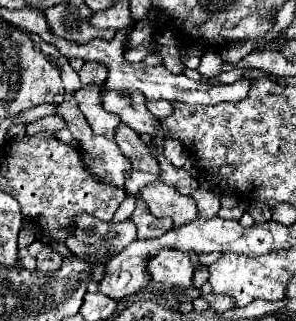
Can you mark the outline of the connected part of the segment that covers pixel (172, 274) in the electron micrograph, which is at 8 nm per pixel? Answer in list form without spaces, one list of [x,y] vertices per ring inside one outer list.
[[[161,250],[149,262],[149,272],[155,282],[165,284],[167,288],[175,288],[179,292],[193,288],[193,266],[189,266],[189,256],[179,254],[177,250]]]

